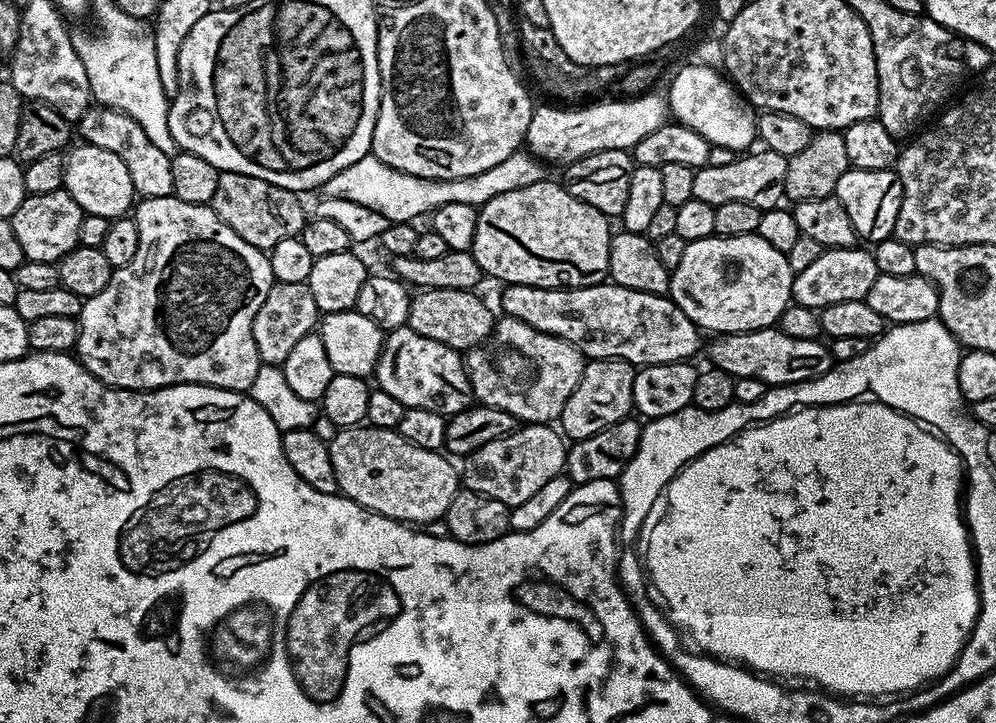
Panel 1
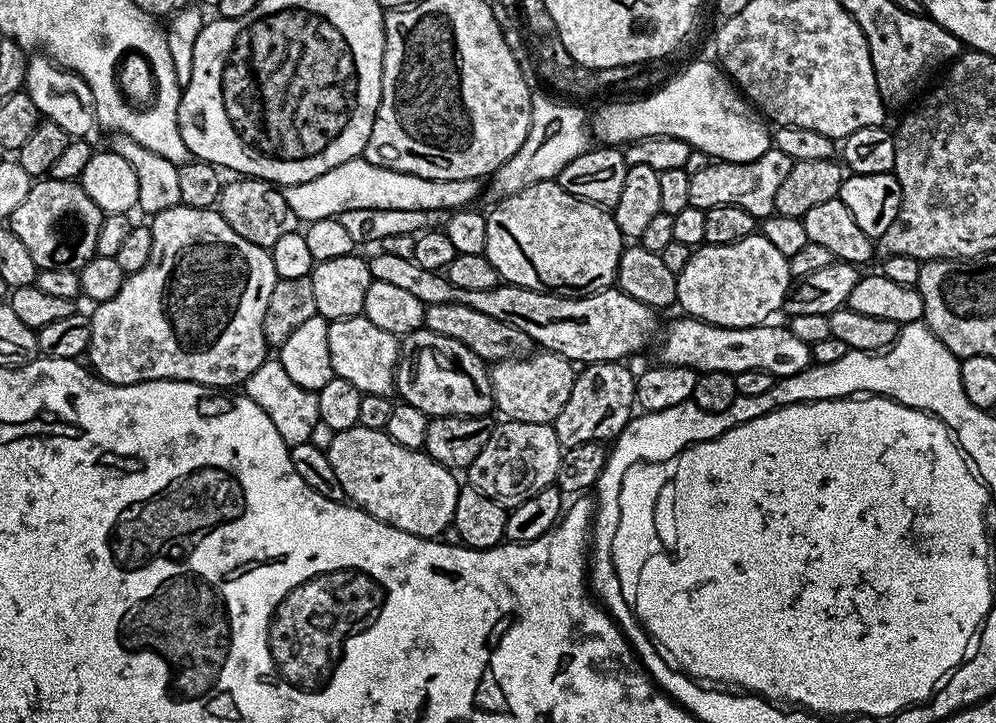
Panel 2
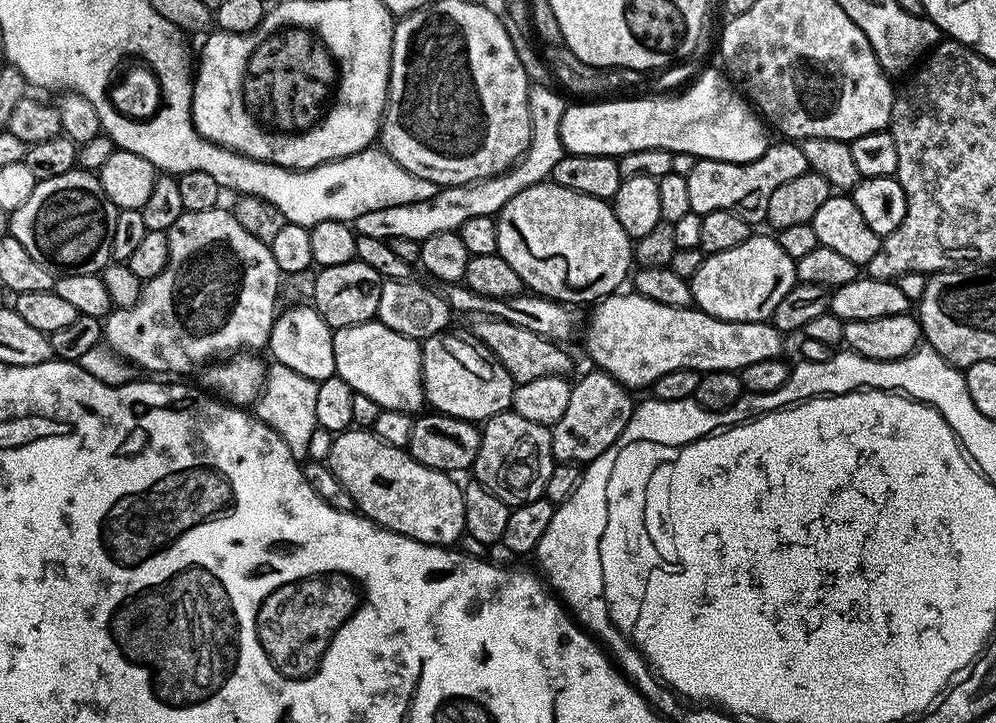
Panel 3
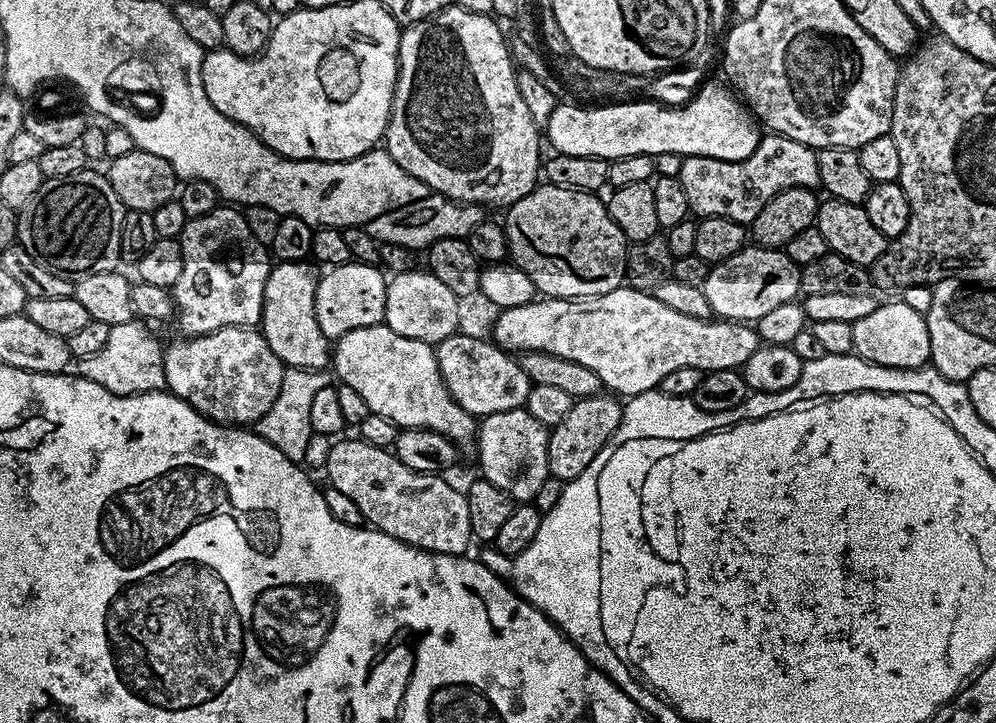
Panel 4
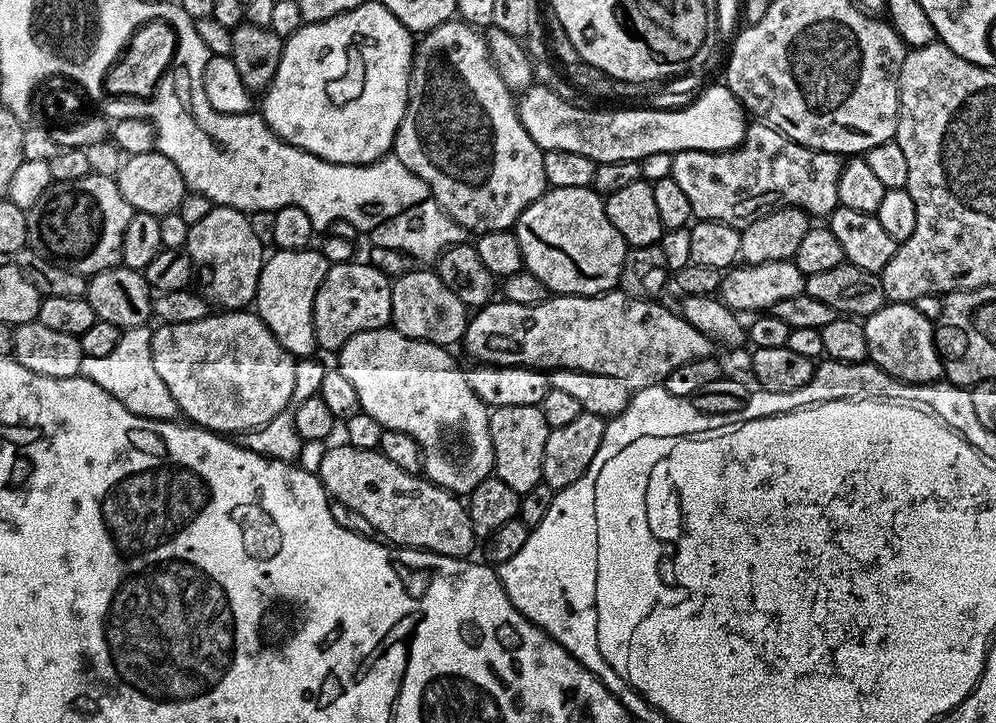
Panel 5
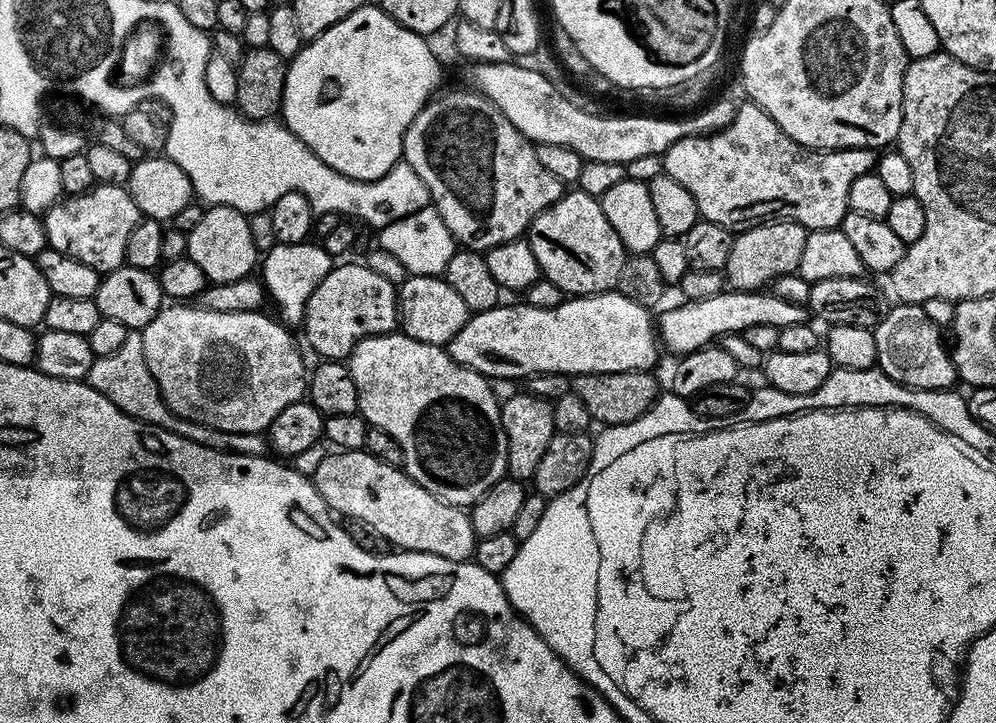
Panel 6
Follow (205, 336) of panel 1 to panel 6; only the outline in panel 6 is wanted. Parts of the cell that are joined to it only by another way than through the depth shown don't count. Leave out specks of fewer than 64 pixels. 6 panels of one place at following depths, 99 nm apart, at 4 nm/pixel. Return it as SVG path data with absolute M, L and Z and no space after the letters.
M214 204L204 208L202 214L202 222L198 222L198 226L194 226L194 230L188 233L188 259L198 262L198 266L202 266L202 274L205 281L214 284L225 284L226 282L238 282L242 278L253 275L254 269L258 264L258 253L254 246L254 238L250 234L250 226L248 225L248 216L245 213L234 210L230 206L222 206Z

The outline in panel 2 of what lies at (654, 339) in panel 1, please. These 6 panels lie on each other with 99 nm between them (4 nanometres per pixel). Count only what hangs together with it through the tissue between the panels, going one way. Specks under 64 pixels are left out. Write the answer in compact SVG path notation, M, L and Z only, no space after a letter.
M377 251L376 257L368 260L368 269L373 280L387 282L393 286L399 286L418 298L425 306L429 304L465 304L481 314L487 314L489 318L498 318L498 322L506 322L506 326L514 326L514 330L522 330L532 340L533 345L539 346L546 352L557 352L562 358L571 360L580 366L600 364L604 360L617 362L627 361L627 356L640 352L661 331L657 309L646 306L630 294L620 291L619 287L603 288L601 292L589 292L587 294L557 294L554 292L539 292L533 288L523 288L517 284L501 282L495 284L490 290L458 290L448 281L444 272L426 270L418 266L416 260L410 258L397 258L395 254L386 254Z

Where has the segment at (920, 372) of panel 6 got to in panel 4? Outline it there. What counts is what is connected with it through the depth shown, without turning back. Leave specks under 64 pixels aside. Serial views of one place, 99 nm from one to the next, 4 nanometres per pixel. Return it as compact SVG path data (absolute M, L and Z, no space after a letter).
M896 298L893 304L877 303L874 314L866 314L866 318L858 318L853 322L852 329L856 339L855 355L860 356L863 360L869 360L875 364L890 366L898 370L910 370L911 368L923 368L932 359L928 321L925 316L918 314L918 310L906 306L903 299Z

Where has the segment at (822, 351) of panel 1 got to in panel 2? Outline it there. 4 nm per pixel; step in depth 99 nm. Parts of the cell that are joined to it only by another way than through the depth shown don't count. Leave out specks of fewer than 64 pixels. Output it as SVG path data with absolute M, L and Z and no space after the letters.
M683 318L676 320L663 333L664 345L659 359L665 364L686 366L701 372L730 372L766 370L771 376L783 378L806 370L813 363L812 349L802 338L794 338L791 327L775 328L765 322L754 328L723 328L704 320Z

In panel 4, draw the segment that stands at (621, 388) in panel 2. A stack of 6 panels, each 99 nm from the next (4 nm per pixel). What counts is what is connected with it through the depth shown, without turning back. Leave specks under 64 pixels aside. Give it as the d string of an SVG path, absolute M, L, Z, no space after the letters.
M597 394L573 399L570 414L562 418L548 433L548 474L562 481L573 480L598 458L602 446L610 442L614 430L618 430L624 413L621 401L612 394Z

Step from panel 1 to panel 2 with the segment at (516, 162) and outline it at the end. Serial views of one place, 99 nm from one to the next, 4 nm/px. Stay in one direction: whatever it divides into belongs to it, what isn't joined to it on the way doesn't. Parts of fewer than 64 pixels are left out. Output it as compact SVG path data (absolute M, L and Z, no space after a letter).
M357 158L334 170L326 170L310 182L290 184L283 189L286 202L295 214L297 221L311 222L322 218L340 217L346 210L422 210L438 212L455 210L473 203L480 192L480 180L431 180L418 178L414 174L395 172L389 168L379 168L369 160Z

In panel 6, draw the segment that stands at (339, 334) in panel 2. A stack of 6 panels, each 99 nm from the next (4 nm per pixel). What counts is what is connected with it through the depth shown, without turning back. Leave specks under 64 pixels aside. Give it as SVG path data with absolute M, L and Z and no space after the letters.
M403 334L368 336L356 344L350 357L354 386L358 390L359 415L373 428L386 430L402 446L402 471L418 486L430 490L442 502L467 509L494 482L505 479L506 434L500 417L501 401L496 400L487 379L448 357L441 345L418 342Z

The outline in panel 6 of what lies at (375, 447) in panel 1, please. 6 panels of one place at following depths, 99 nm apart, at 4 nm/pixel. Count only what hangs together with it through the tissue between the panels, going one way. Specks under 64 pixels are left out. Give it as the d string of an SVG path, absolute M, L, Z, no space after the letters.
M336 450L325 455L314 483L333 513L341 512L341 517L358 518L358 522L374 526L374 530L397 549L425 552L447 560L473 559L478 537L472 529L471 515L465 509L442 502L430 494L430 490L413 482L400 468L374 458L366 450Z

